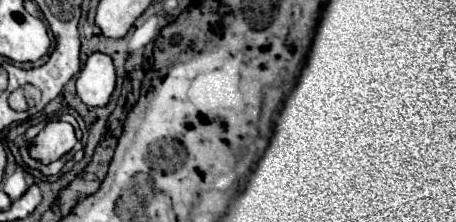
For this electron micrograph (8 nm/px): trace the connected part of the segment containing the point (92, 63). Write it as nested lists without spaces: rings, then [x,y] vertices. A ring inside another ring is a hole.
[[[99,51],[89,55],[77,79],[77,95],[83,99],[87,107],[101,107],[107,105],[113,89],[115,89],[113,59]]]

